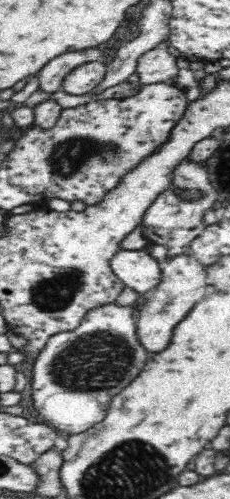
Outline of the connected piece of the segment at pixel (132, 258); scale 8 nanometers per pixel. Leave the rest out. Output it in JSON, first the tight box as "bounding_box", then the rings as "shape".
{"bounding_box":[110,250,161,293],"shape":[[[121,250],[110,262],[115,275],[137,293],[147,293],[161,283],[161,267],[147,250]]]}

